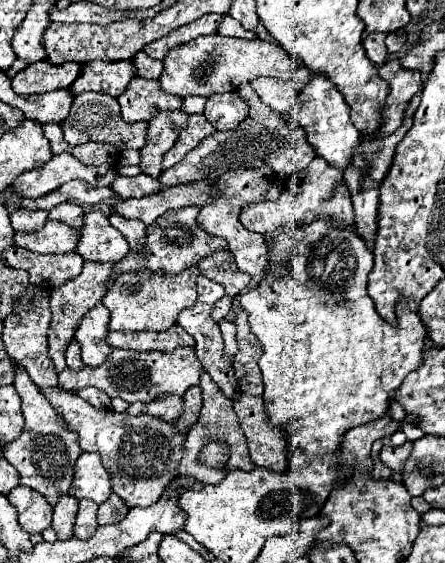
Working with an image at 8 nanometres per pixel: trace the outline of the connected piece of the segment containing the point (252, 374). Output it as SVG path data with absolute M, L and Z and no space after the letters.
M247 311L237 313L235 327L237 327L239 353L233 361L233 371L235 371L239 389L251 395L263 395L263 379L261 379L261 369L257 365L259 357L263 355L263 347L249 329Z

